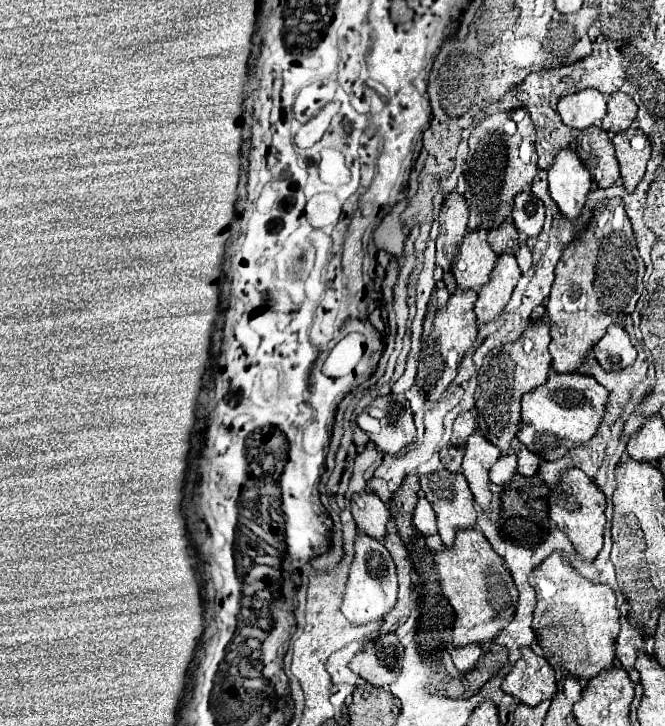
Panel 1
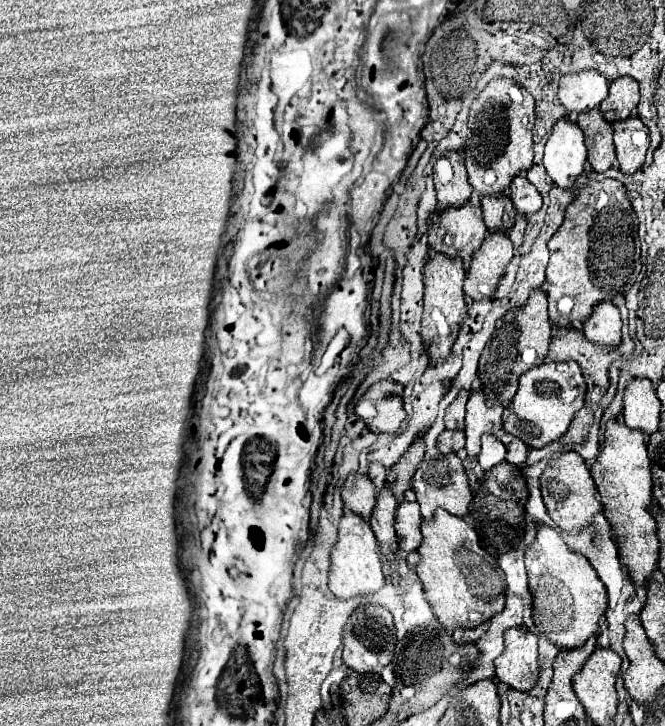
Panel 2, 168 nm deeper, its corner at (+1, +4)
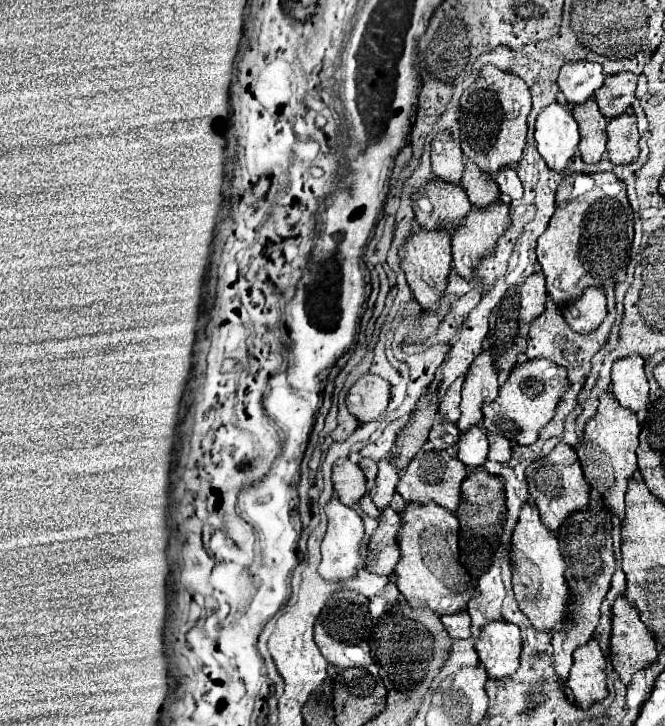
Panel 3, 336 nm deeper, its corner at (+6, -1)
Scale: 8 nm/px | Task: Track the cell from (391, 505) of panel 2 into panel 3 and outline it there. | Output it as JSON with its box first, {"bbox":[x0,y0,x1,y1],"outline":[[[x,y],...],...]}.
{"bbox":[370,460,400,512],"outline":[[[380,460],[378,466],[380,466],[380,470],[378,470],[378,476],[376,476],[376,484],[370,490],[370,498],[374,500],[376,508],[382,512],[392,502],[392,496],[396,492],[396,484],[398,484],[400,474],[388,460]]]}

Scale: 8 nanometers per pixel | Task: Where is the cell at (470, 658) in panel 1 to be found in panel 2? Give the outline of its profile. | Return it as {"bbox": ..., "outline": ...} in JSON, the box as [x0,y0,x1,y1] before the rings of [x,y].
{"bbox":[453,623,489,643],"outline":[[[481,623],[475,629],[459,629],[459,631],[453,631],[453,639],[457,643],[475,643],[479,637],[483,637],[483,633],[487,631],[487,627],[489,627],[489,623]]]}

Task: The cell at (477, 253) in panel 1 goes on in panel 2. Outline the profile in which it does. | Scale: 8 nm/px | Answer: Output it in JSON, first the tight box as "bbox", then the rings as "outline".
{"bbox":[429,201,485,263],"outline":[[[467,201],[463,207],[445,207],[441,227],[429,229],[429,247],[447,257],[461,257],[469,263],[485,237],[481,207]]]}

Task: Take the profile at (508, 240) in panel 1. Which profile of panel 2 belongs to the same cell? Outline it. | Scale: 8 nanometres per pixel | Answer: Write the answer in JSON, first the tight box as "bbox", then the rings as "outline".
{"bbox":[481,191,515,231],"outline":[[[503,191],[503,195],[483,195],[481,197],[481,209],[483,209],[483,221],[489,231],[505,231],[515,223],[515,207],[511,203],[509,191]]]}

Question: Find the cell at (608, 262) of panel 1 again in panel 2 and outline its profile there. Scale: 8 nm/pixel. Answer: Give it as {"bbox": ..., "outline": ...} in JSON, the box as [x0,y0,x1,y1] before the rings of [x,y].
{"bbox":[545,179,641,327],"outline":[[[615,179],[589,181],[577,191],[565,211],[563,225],[547,243],[551,257],[545,291],[553,325],[569,327],[573,321],[583,323],[597,303],[611,301],[635,283],[637,273],[641,271],[637,223],[623,183]]]}

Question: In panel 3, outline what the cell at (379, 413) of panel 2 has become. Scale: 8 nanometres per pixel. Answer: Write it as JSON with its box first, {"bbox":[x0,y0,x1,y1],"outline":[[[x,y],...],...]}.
{"bbox":[346,374,390,424],"outline":[[[366,374],[362,376],[352,388],[346,398],[346,406],[352,416],[356,416],[362,424],[378,420],[390,404],[390,382],[376,376]]]}

